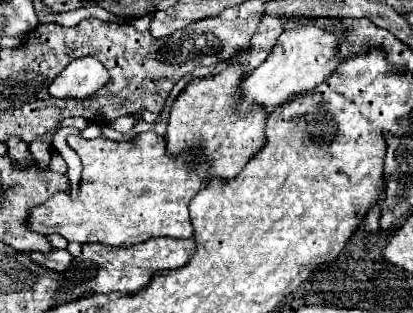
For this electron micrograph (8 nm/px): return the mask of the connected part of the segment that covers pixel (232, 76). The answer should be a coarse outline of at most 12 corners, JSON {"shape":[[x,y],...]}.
{"shape":[[246,65],[194,79],[166,147],[204,151],[232,179],[266,143],[268,111],[236,115]]}

